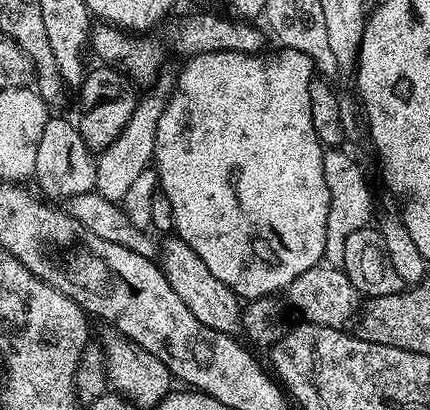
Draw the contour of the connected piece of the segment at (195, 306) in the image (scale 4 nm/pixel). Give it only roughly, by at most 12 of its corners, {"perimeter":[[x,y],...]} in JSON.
{"perimeter":[[178,236],[157,265],[185,308],[221,334],[241,330],[241,300]]}

